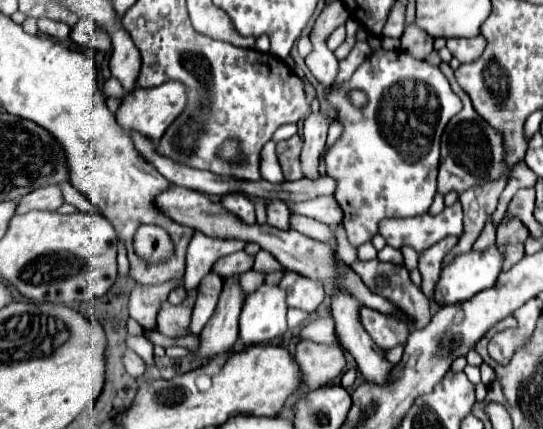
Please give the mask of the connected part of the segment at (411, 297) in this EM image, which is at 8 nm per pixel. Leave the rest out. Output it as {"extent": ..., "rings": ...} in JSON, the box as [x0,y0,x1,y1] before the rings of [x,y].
{"extent":[351,258,433,330],"rings":[[[357,258],[351,268],[367,284],[367,288],[373,290],[373,294],[391,300],[391,304],[397,304],[397,308],[401,308],[401,312],[413,316],[413,324],[417,324],[417,330],[429,324],[433,316],[431,304],[429,300],[425,300],[421,288],[411,282],[405,266],[385,264],[379,260],[363,262]]]}

